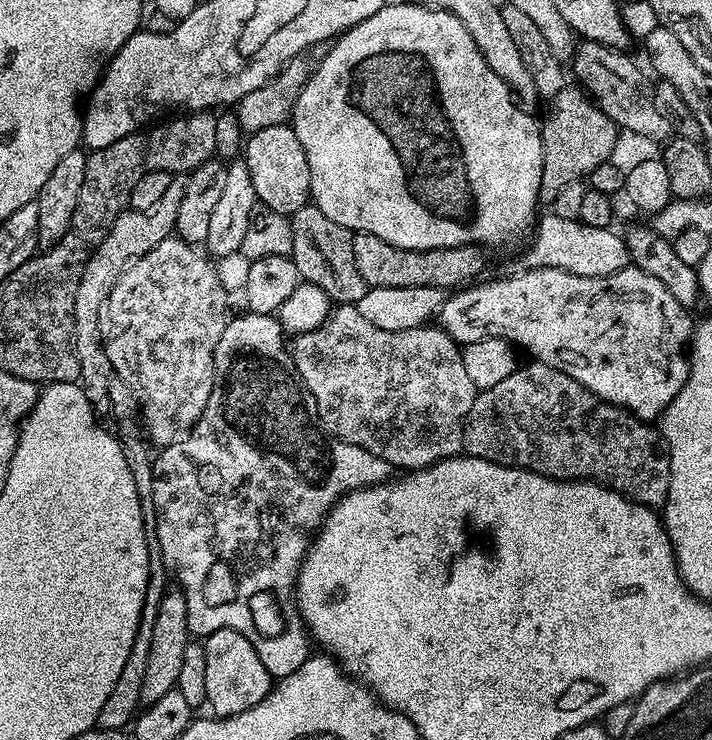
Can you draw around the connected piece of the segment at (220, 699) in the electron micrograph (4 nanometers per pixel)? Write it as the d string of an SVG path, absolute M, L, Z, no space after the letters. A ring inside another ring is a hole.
M223 628L214 630L203 637L206 654L206 704L212 707L211 715L219 718L242 714L242 710L250 710L250 706L258 706L262 698L272 691L274 677L262 666L262 658L258 658L258 650L238 634L238 630Z

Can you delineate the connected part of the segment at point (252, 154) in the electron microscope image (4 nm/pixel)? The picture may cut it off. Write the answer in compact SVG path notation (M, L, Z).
M287 123L266 126L264 130L251 133L243 145L242 159L249 167L254 194L259 203L289 218L310 203L310 162L306 162L306 150L302 150L298 134L294 134Z

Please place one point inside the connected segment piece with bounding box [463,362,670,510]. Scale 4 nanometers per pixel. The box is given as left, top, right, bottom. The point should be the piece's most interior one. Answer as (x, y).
(540, 419)

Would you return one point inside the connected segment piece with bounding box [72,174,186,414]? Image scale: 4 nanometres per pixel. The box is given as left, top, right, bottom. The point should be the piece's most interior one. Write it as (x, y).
(136, 232)

